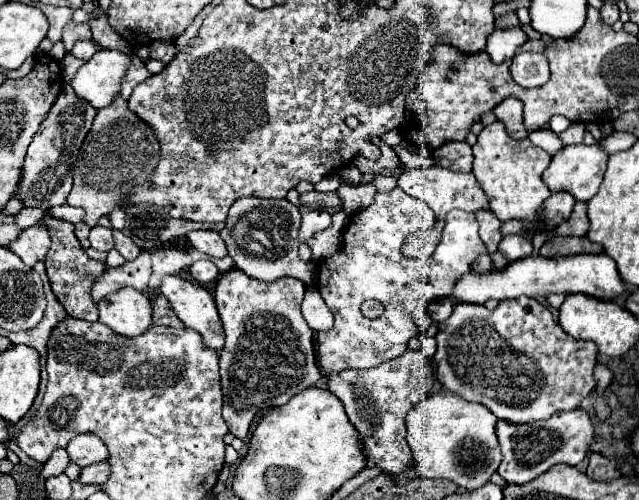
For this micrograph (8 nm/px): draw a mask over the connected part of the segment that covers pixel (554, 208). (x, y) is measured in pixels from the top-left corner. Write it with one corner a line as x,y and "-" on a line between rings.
552,193
544,201
544,221
550,225
560,225
570,217
574,203
576,199
572,197
572,193

